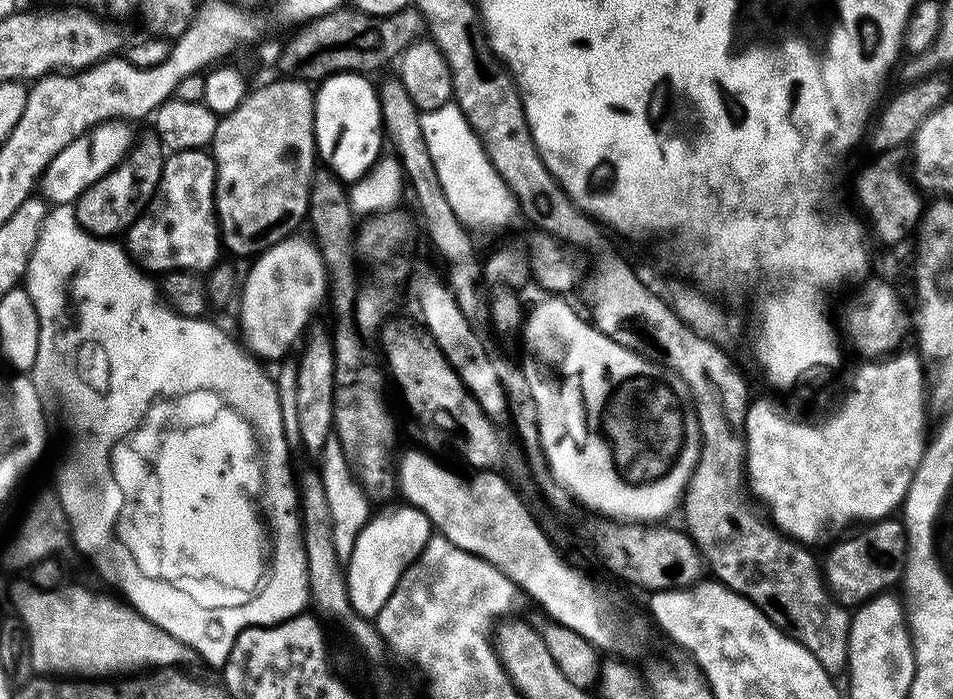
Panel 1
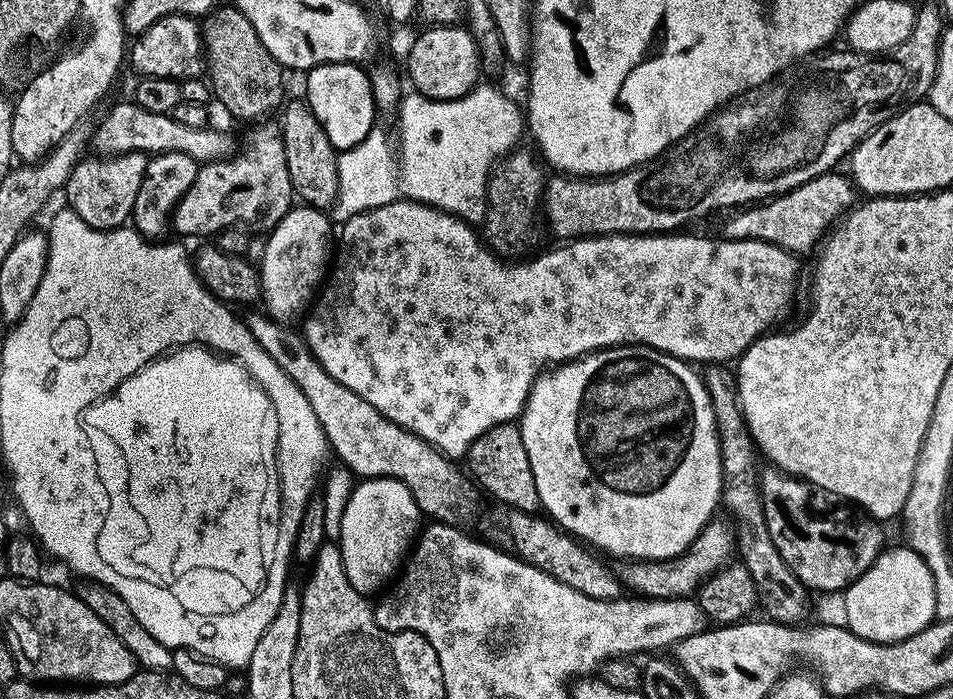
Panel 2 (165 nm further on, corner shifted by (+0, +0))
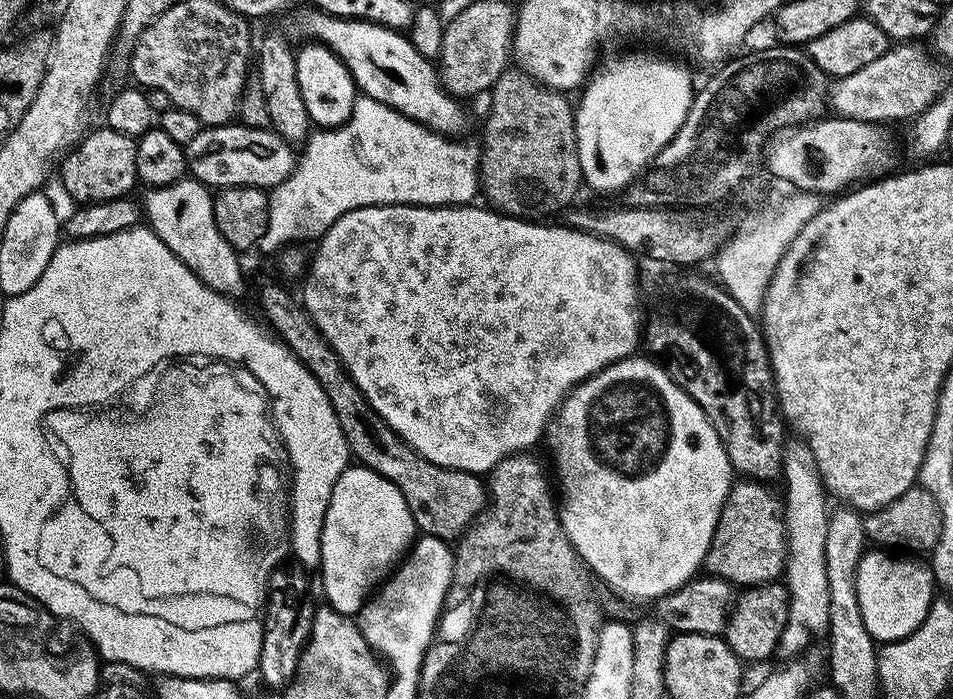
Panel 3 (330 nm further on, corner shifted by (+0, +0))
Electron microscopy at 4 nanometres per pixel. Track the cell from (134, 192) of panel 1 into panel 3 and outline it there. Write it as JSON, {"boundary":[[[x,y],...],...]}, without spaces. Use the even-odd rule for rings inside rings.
{"boundary":[[[101,126],[87,133],[63,157],[64,188],[77,201],[77,205],[106,203],[127,197],[132,187],[137,187],[138,154],[137,137],[118,134],[118,130]]]}

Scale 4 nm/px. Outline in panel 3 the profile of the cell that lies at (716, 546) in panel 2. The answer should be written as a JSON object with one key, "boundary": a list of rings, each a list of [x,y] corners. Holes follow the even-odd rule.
{"boundary":[[[740,478],[733,483],[726,502],[720,511],[708,553],[704,556],[703,567],[707,575],[717,576],[733,586],[751,586],[771,584],[781,579],[784,561],[788,558],[788,542],[782,519],[782,500],[771,492],[767,483],[758,480]]]}

